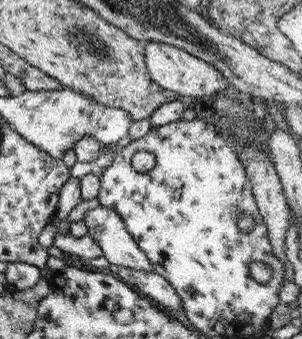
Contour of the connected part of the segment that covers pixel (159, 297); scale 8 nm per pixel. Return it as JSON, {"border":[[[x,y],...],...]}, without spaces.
{"border":[[[115,267],[115,277],[125,284],[131,283],[136,290],[153,299],[158,308],[172,315],[183,316],[180,297],[176,291],[160,276],[151,271],[137,271],[126,267]]]}

